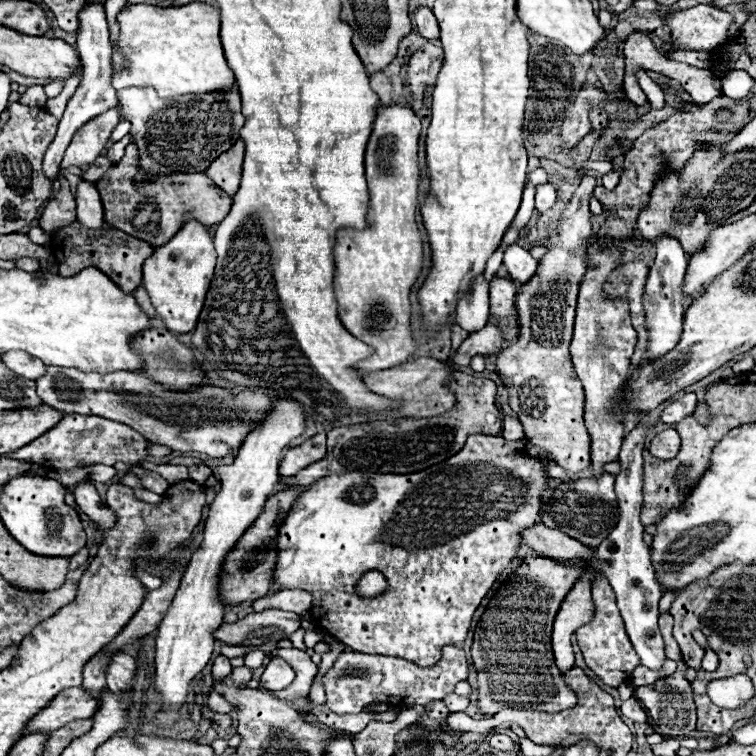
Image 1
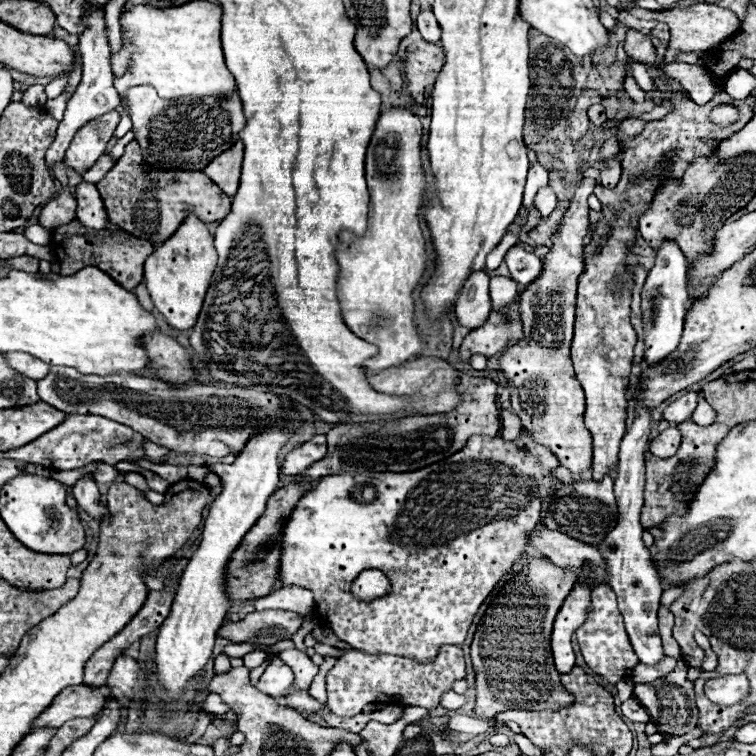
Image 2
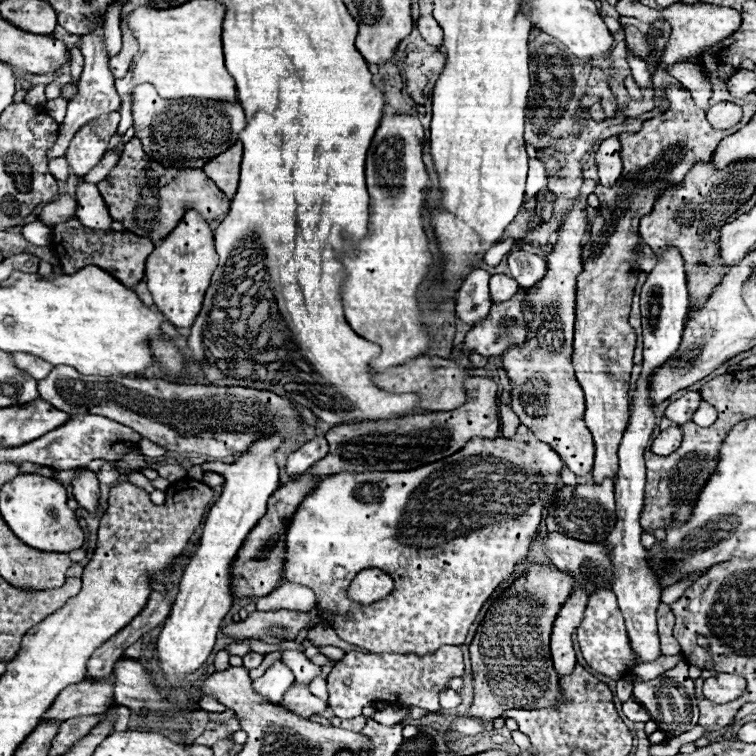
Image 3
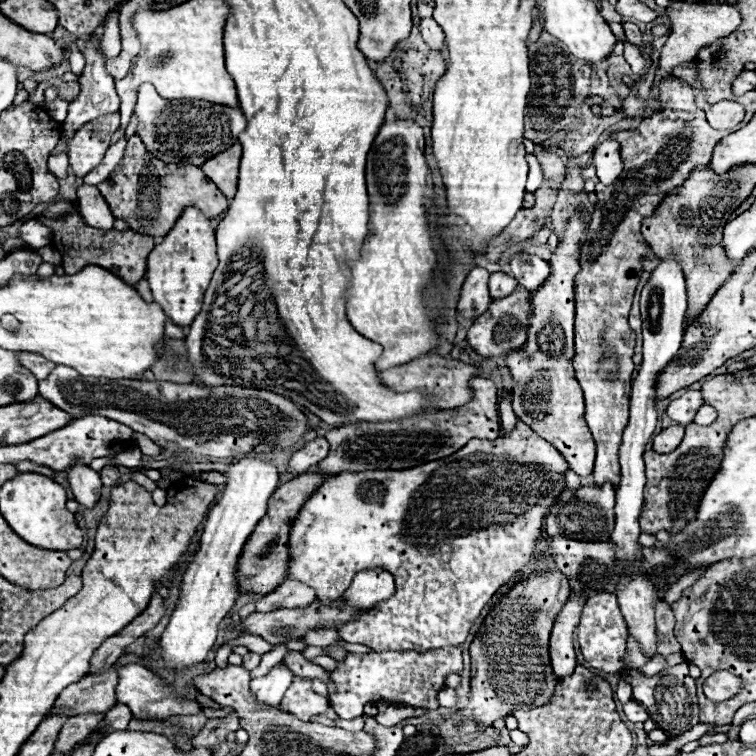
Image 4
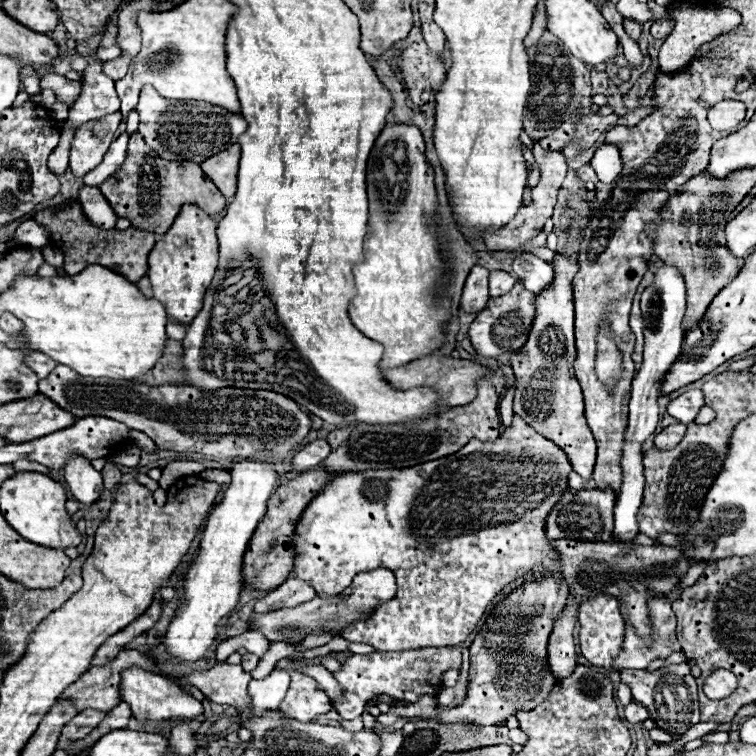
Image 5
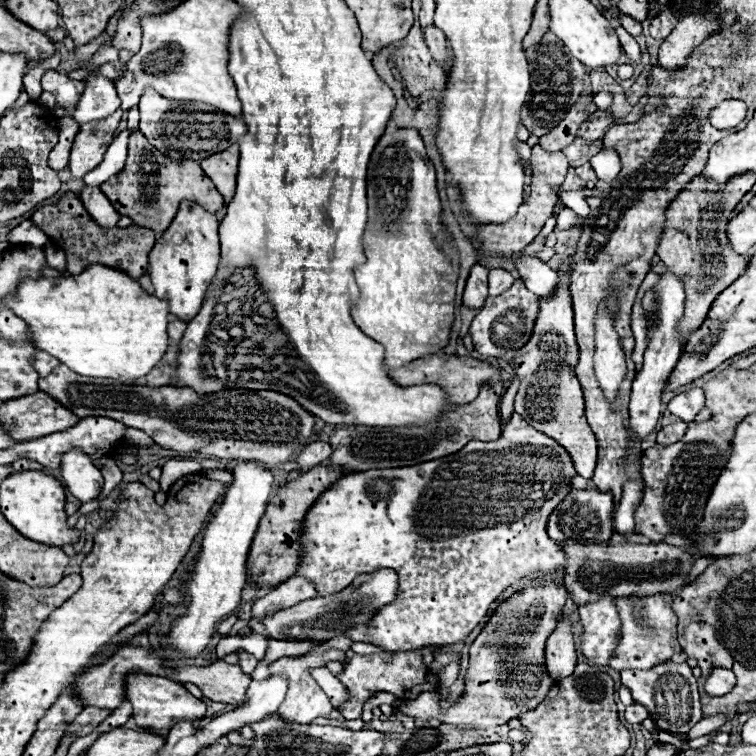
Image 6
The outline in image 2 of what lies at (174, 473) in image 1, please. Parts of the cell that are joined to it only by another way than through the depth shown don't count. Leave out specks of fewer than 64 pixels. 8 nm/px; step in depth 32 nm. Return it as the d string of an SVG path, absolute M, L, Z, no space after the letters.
M144 458L130 462L145 470L156 472L158 476L162 476L162 478L164 478L164 480L168 480L170 484L174 484L174 482L178 482L178 480L182 480L182 478L186 478L186 476L188 476L188 474L186 474L186 466L172 466L172 464L154 464L145 460Z

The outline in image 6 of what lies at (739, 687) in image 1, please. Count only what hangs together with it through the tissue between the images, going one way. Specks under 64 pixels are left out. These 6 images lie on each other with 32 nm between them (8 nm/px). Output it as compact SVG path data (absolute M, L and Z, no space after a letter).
M716 668L712 670L712 674L708 676L706 684L704 684L704 690L708 696L726 696L728 692L732 692L732 688L736 686L736 676L734 672L726 670L726 668Z

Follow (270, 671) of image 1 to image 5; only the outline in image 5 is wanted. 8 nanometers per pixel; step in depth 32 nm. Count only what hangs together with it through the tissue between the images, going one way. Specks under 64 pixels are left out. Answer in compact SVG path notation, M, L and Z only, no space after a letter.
M272 670L262 680L252 680L248 694L252 696L252 714L260 714L266 710L278 710L280 702L286 696L290 684L290 676L284 670Z

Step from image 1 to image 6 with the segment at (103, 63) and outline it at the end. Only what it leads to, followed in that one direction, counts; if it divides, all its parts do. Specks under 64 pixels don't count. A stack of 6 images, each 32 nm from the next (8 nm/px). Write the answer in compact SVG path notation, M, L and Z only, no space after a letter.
M92 66L86 76L84 92L72 112L72 118L78 124L102 120L120 108L120 98L114 90L114 80L98 76L98 66Z

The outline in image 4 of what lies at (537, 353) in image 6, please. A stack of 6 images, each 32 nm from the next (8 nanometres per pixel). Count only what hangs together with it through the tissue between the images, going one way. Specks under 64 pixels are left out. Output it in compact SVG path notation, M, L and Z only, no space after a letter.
M574 210L572 216L568 218L566 230L560 236L560 244L552 252L548 264L552 266L552 276L544 282L544 288L538 288L536 292L530 294L532 300L532 316L530 316L530 326L528 326L528 340L524 342L522 348L512 350L506 354L506 368L510 370L510 376L514 380L514 390L512 390L512 408L516 416L528 424L542 440L548 440L558 452L562 452L564 460L568 462L570 470L576 472L578 476L590 476L594 468L594 456L596 456L596 446L592 440L592 434L584 422L584 396L578 380L574 378L574 368L572 368L572 356L574 356L574 276L580 272L580 242L584 238L584 228L586 228L586 216L580 210Z

